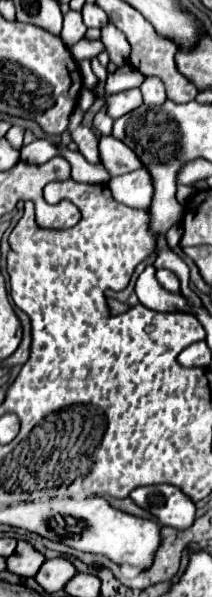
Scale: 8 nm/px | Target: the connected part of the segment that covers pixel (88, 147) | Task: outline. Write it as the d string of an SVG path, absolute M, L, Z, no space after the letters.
M76 107L76 111L72 111L72 119L68 123L68 133L70 133L72 141L78 145L78 151L86 157L86 161L98 163L98 137L92 133L92 129L82 125L82 117L84 117L84 113L80 111L80 107Z

